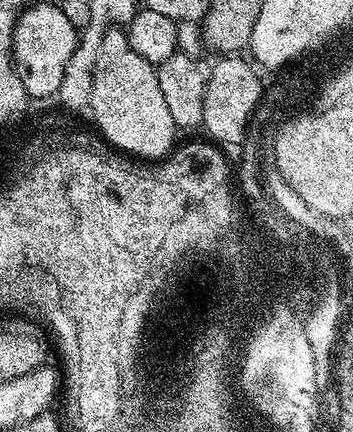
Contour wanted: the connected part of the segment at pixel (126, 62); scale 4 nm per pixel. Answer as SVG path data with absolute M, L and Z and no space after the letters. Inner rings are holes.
M122 28L109 29L100 45L92 79L89 113L93 115L98 126L95 127L104 139L130 156L145 161L158 161L166 158L176 146L175 137L179 134L179 127L164 102L157 70L134 51L128 34Z

